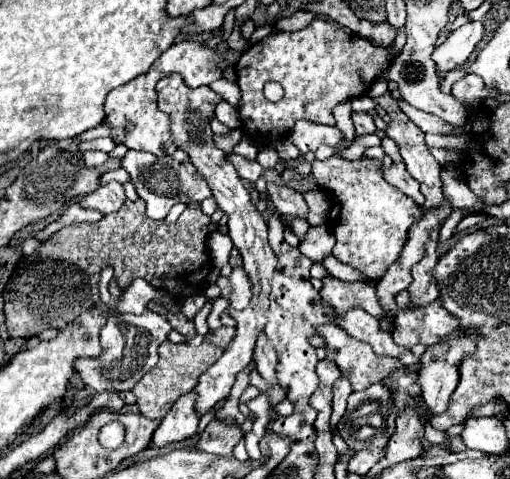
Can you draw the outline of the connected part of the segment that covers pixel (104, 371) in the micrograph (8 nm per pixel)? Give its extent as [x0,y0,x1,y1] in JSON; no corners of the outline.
[73,309,171,391]

